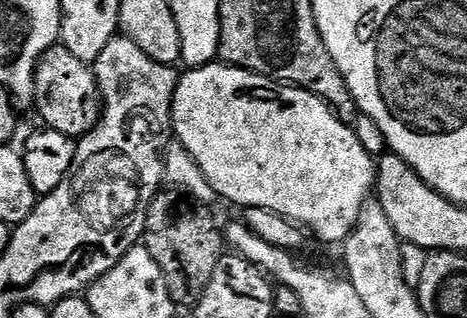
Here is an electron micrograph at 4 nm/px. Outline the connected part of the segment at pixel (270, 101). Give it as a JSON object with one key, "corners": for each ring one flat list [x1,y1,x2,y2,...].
{"corners":[[221,61,187,70,174,90,170,114,172,135,200,165,215,196,239,203,242,209,272,209,319,235,326,243,341,244,350,236,360,209,376,187,376,159,360,145,353,126,343,121,323,99,299,87,276,85,273,79,232,67]]}

